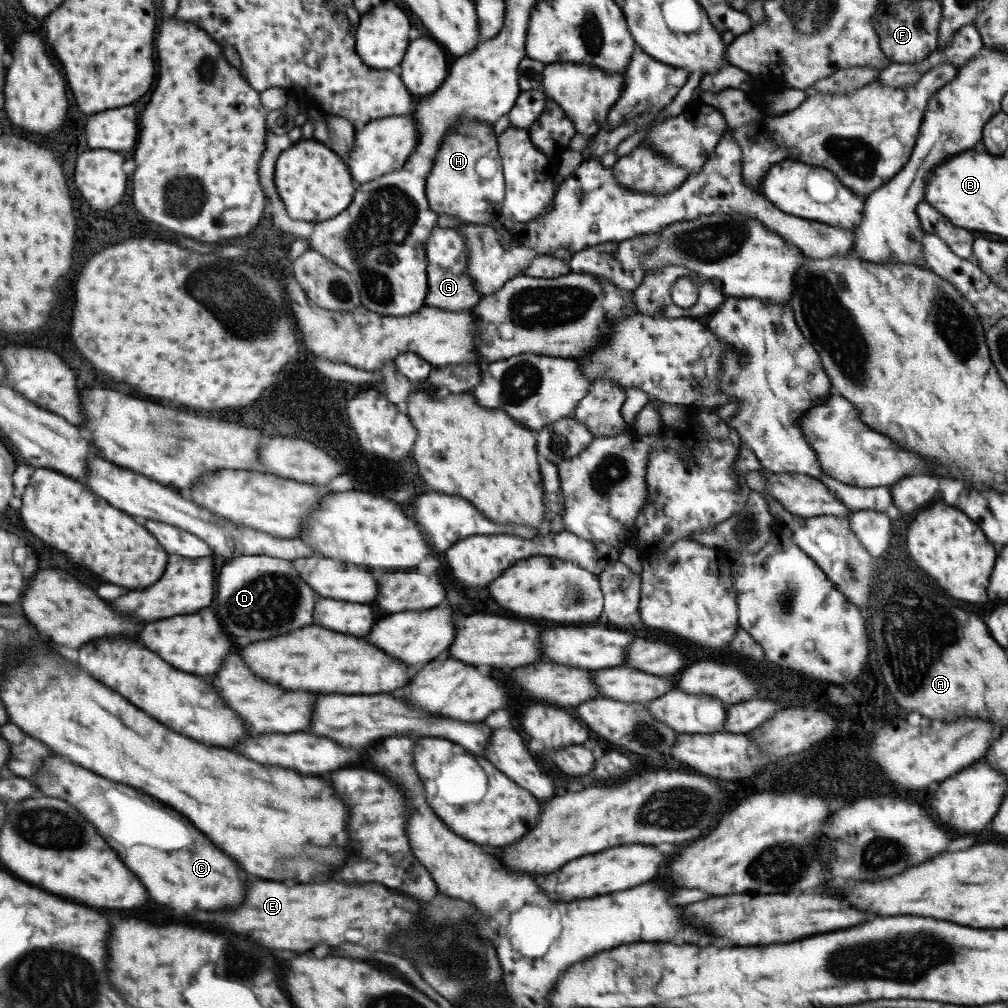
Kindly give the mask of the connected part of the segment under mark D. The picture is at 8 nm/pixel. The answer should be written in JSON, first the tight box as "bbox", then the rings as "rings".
{"bbox":[214,555,313,644],"rings":[[[265,555],[239,556],[221,566],[214,584],[215,614],[227,634],[237,638],[237,644],[249,644],[255,640],[265,640],[271,636],[297,630],[311,624],[313,614],[313,590],[297,576],[297,571],[289,560]]]}

